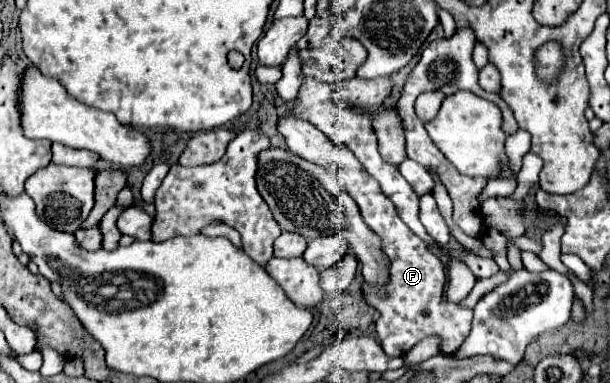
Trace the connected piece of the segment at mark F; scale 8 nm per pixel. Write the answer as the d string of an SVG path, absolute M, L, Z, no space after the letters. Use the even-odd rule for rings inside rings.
M280 115L278 131L284 135L286 145L292 153L306 161L322 165L324 169L340 177L340 181L348 187L352 199L358 203L364 223L382 239L382 251L390 257L390 281L382 289L374 289L366 283L362 287L366 301L380 311L376 333L382 343L382 349L392 357L404 357L410 347L414 347L422 337L440 335L442 351L456 351L456 345L464 343L472 329L472 309L462 309L460 305L448 303L444 299L444 265L434 253L430 253L430 249L420 237L414 237L414 233L406 229L398 213L394 213L394 205L390 205L390 199L382 195L378 181L374 181L374 177L370 177L362 169L358 159L348 149L334 145L322 131L314 129L314 125L310 125L308 121L298 121L290 115Z

